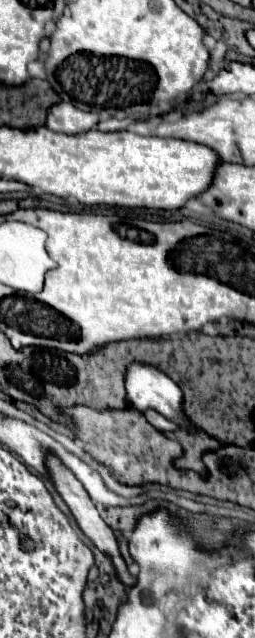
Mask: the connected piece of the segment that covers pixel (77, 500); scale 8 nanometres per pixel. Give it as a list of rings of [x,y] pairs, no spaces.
[[[47,452],[45,454],[45,468],[47,468],[47,474],[49,474],[49,478],[51,478],[51,482],[53,482],[53,486],[55,486],[55,490],[59,492],[59,496],[65,500],[65,504],[69,506],[69,510],[71,510],[71,514],[75,516],[75,520],[79,522],[79,528],[83,530],[83,534],[99,548],[99,550],[105,550],[105,552],[109,552],[109,554],[113,554],[113,562],[117,562],[117,574],[121,574],[121,578],[125,578],[125,582],[127,582],[127,586],[131,586],[133,582],[135,582],[135,578],[129,574],[129,570],[127,570],[127,566],[125,566],[125,562],[123,562],[123,558],[119,556],[119,548],[117,548],[117,538],[115,538],[115,534],[113,534],[113,530],[103,522],[103,518],[99,516],[99,512],[97,512],[97,508],[95,508],[95,504],[91,502],[91,498],[89,498],[89,494],[85,492],[85,488],[81,486],[81,482],[73,476],[73,472],[55,456],[55,454],[51,454],[51,452]]]

